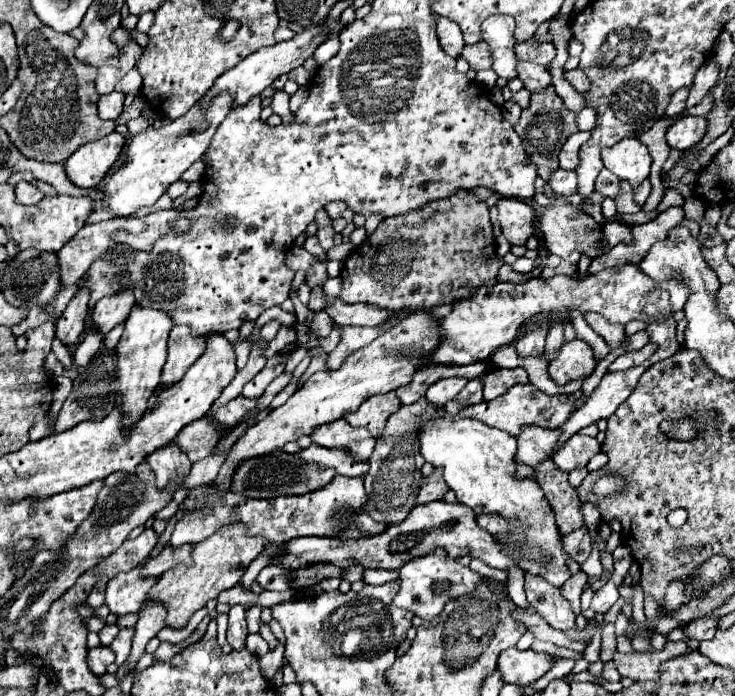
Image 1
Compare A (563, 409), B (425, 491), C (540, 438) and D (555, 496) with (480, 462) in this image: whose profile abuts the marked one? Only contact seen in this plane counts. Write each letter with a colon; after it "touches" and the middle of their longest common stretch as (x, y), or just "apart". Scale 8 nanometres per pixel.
A: touches (485, 424)
B: touches (443, 476)
C: touches (516, 449)
D: touches (549, 505)

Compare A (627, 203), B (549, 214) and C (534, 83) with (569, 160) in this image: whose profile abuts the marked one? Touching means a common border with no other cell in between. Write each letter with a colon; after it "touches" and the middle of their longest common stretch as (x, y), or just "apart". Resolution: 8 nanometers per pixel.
A: apart
B: apart
C: apart

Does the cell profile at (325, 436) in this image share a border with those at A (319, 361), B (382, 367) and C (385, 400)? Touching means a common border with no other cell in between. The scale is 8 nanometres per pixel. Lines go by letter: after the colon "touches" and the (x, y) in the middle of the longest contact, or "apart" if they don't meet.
A: apart
B: touches (325, 423)
C: touches (361, 426)

